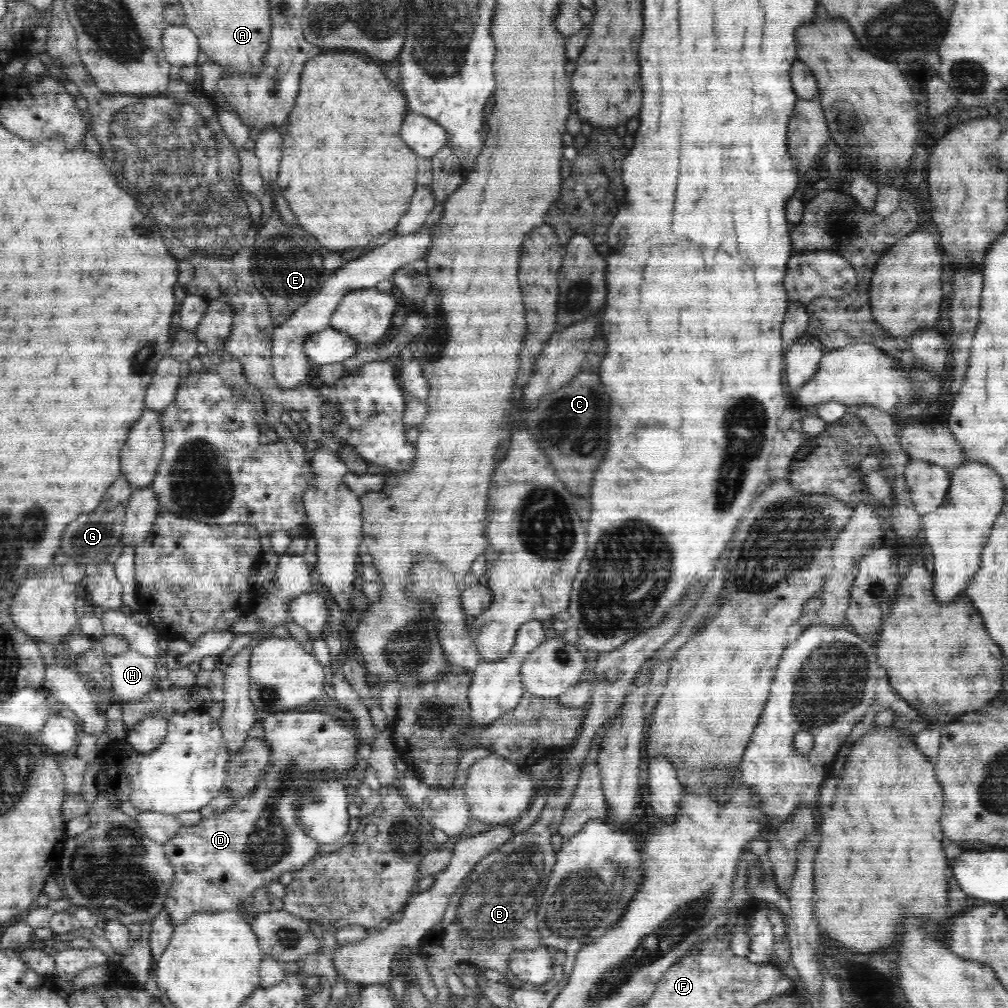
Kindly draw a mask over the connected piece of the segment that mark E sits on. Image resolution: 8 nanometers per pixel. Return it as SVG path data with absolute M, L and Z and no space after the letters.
M271 196L260 199L262 219L257 236L255 236L250 265L256 288L260 288L260 292L263 292L263 295L267 297L268 304L270 304L274 327L282 326L296 308L303 305L319 291L319 288L335 270L342 268L346 262L386 244L392 238L392 233L395 235L394 229L374 238L368 246L363 248L354 248L354 250L348 250L344 254L328 252L324 246L320 246L316 242L314 236L310 236L300 226L284 226L286 222L280 222L278 218L274 218L276 214L272 209L273 201L274 198Z

